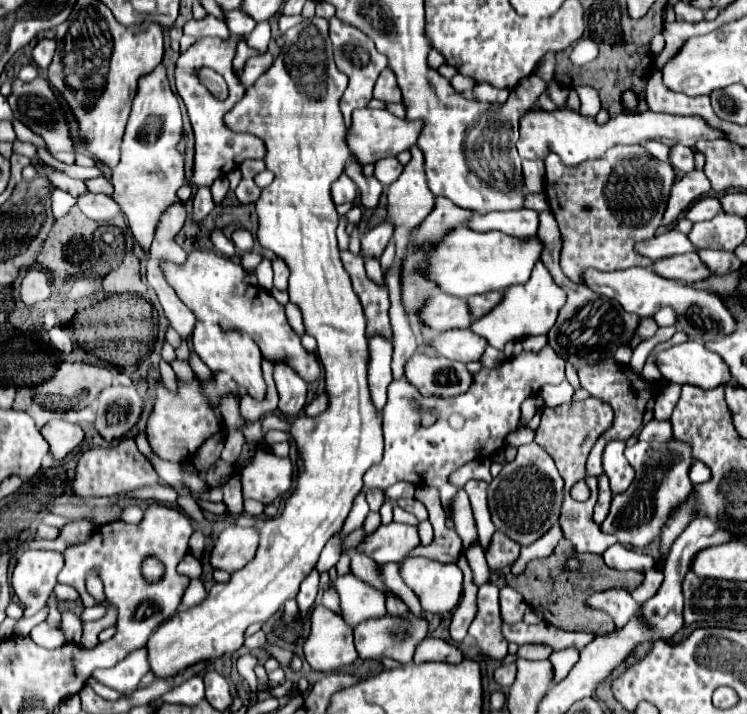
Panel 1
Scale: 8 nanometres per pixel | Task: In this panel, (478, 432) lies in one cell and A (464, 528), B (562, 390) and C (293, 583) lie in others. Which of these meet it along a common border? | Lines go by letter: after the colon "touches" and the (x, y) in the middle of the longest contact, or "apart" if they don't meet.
A: touches (451, 509)
B: touches (550, 383)
C: touches (383, 450)

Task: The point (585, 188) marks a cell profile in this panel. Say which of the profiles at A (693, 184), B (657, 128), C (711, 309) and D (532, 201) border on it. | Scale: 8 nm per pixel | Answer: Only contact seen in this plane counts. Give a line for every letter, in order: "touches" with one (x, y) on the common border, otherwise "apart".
A: touches (666, 204)
B: touches (591, 158)
C: touches (614, 270)
D: touches (546, 199)

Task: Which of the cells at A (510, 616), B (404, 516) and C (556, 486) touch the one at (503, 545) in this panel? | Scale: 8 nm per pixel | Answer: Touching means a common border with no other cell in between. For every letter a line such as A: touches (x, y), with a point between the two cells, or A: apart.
A: apart
B: apart
C: touches (508, 536)

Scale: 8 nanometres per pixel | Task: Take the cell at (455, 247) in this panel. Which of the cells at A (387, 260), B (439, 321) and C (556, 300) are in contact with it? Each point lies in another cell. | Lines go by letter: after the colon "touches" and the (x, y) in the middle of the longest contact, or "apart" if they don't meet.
A: apart
B: touches (451, 294)
C: touches (528, 279)

